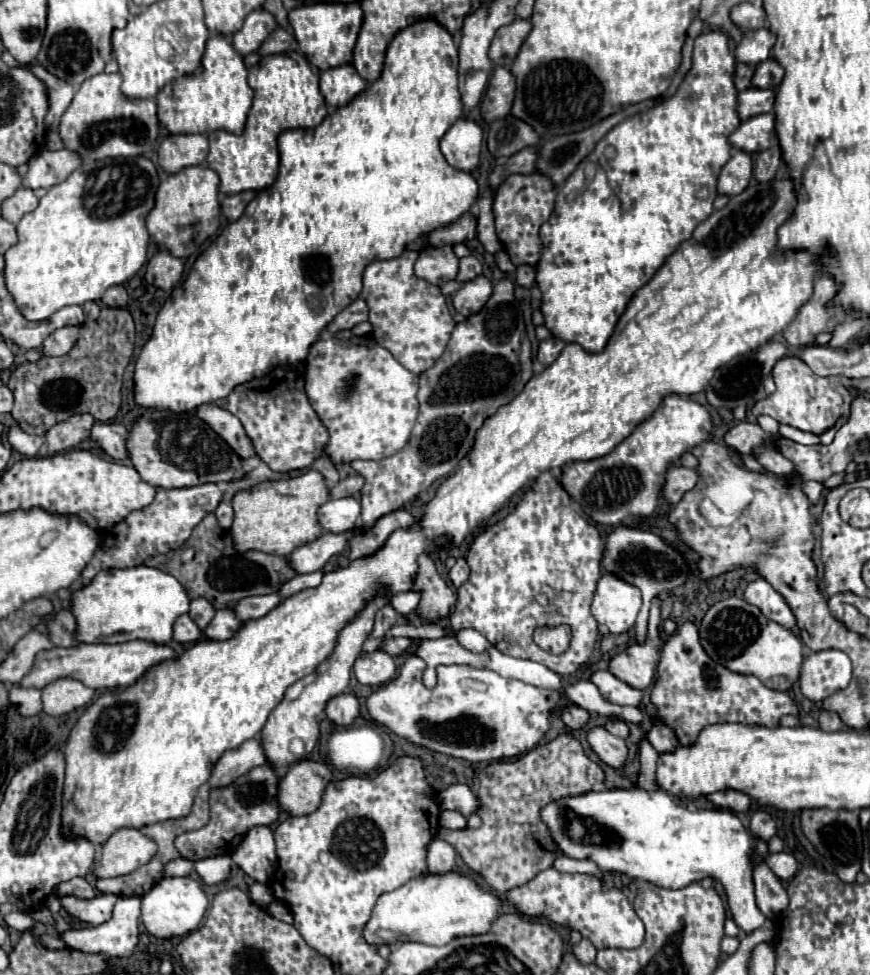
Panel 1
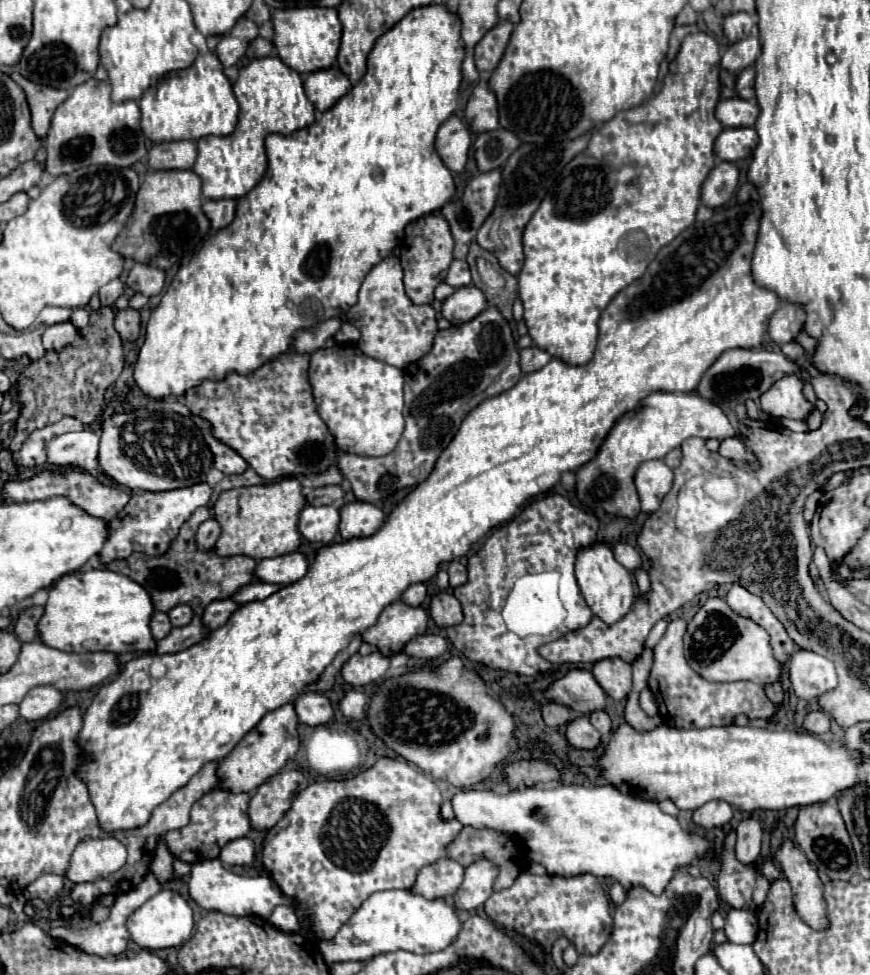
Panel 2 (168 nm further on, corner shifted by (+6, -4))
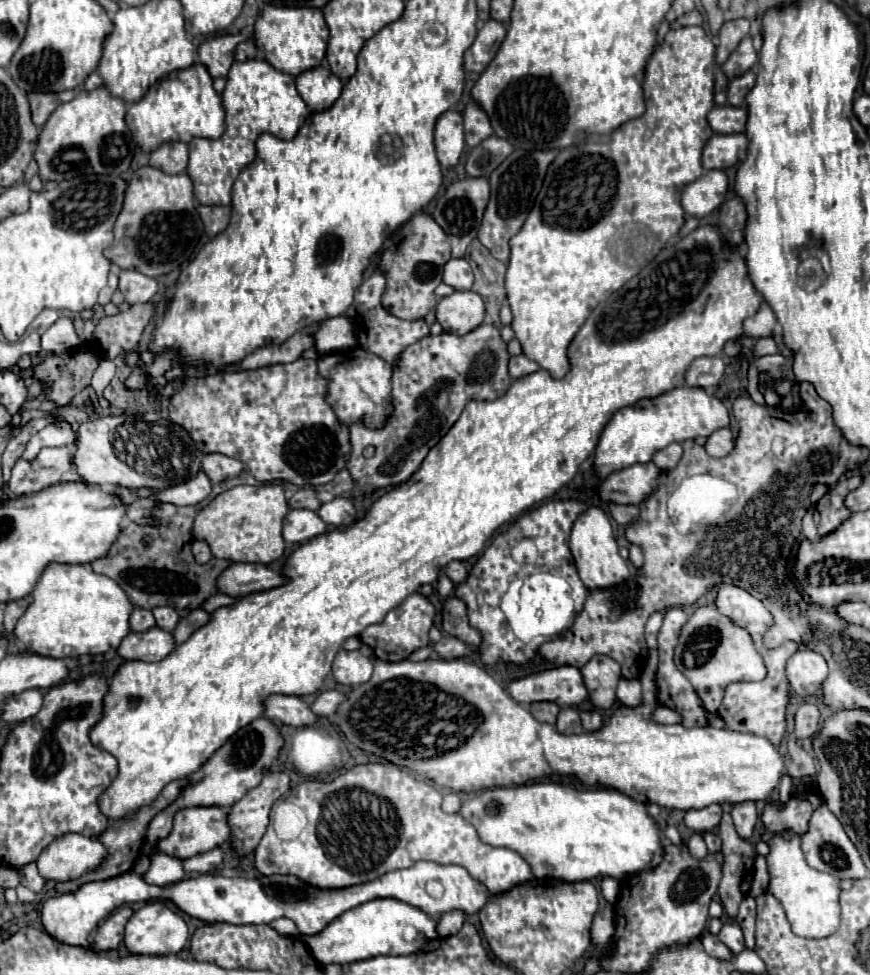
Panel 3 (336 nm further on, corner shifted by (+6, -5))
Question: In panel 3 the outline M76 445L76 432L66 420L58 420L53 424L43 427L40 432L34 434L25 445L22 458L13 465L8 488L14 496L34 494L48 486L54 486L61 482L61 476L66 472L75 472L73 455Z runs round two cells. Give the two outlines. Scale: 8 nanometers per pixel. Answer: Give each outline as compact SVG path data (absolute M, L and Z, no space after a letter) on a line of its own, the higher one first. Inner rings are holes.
M62 419L56 423L48 424L40 432L34 434L25 445L22 457L24 460L34 460L43 448L71 445L76 445L76 432L73 432L70 424Z
M75 446L46 447L39 451L39 455L34 460L24 460L23 457L13 465L8 488L14 496L34 494L48 486L54 486L61 482L61 476L66 472L75 472L73 455Z

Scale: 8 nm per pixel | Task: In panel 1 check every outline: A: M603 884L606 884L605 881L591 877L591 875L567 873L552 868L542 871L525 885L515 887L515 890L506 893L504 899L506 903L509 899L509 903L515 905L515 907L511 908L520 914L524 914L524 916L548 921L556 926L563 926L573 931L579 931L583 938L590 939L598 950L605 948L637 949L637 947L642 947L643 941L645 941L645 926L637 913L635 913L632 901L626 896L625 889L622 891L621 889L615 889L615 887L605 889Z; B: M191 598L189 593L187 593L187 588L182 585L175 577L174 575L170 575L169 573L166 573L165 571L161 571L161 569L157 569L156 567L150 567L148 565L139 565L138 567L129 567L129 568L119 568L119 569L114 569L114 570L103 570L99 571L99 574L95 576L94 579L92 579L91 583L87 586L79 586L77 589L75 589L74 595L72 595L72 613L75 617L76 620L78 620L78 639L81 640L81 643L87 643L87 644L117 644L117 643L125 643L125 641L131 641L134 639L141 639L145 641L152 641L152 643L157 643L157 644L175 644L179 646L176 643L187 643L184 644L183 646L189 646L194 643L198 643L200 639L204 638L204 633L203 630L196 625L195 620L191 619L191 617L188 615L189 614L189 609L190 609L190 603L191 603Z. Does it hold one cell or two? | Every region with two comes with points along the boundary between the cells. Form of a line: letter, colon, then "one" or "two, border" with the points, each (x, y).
A: one
B: two, border (187, 614), (183, 614), (174, 623), (172, 642)

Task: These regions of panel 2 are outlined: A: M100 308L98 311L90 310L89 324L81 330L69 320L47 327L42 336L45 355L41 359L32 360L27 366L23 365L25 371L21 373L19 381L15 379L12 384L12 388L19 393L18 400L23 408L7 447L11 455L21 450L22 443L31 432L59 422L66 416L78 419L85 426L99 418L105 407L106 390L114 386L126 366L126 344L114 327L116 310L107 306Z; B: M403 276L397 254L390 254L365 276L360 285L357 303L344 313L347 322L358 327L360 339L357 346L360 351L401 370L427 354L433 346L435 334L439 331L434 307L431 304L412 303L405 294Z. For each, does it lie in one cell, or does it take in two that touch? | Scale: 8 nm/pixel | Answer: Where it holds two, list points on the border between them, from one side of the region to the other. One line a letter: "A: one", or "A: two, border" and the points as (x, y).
A: two, border (79, 330), (72, 343), (58, 351), (52, 349), (46, 351)
B: one

